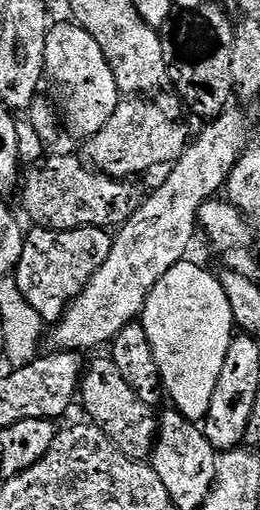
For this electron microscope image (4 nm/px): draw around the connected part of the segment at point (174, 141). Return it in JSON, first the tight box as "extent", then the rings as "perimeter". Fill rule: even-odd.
{"extent":[82,94,191,181],"perimeter":[[[174,94],[157,98],[122,98],[105,127],[82,144],[82,160],[95,171],[120,181],[131,179],[131,176],[164,162],[175,164],[191,137],[181,121],[181,111],[183,104]]]}

